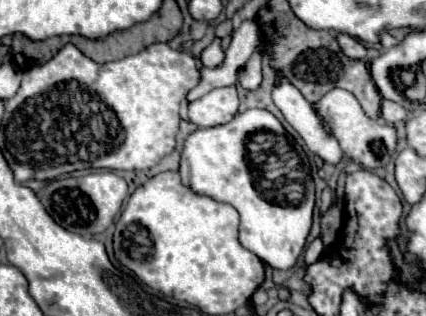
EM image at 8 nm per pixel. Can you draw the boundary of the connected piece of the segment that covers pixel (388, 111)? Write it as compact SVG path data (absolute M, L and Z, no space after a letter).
M383 101L381 103L381 117L387 123L397 123L397 121L405 121L407 119L407 111L395 101Z

